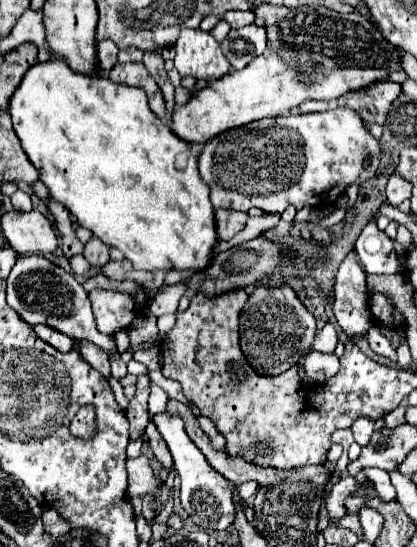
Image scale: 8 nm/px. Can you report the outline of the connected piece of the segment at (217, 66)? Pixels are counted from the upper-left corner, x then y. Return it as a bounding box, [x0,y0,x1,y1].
[174,30,230,80]

